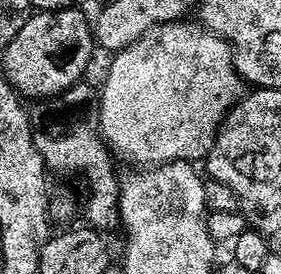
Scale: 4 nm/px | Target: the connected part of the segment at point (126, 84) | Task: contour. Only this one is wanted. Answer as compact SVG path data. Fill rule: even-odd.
M177 20L167 22L161 26L150 28L134 44L130 44L125 50L117 50L111 55L112 63L108 66L108 75L104 78L104 87L101 85L98 90L98 133L105 143L113 151L116 150L128 162L137 162L135 165L140 168L151 168L159 166L161 162L191 162L195 163L196 158L207 159L210 148L216 139L216 132L228 111L240 101L246 90L246 83L232 63L232 47L218 34L204 29L199 24L191 26L188 20Z

